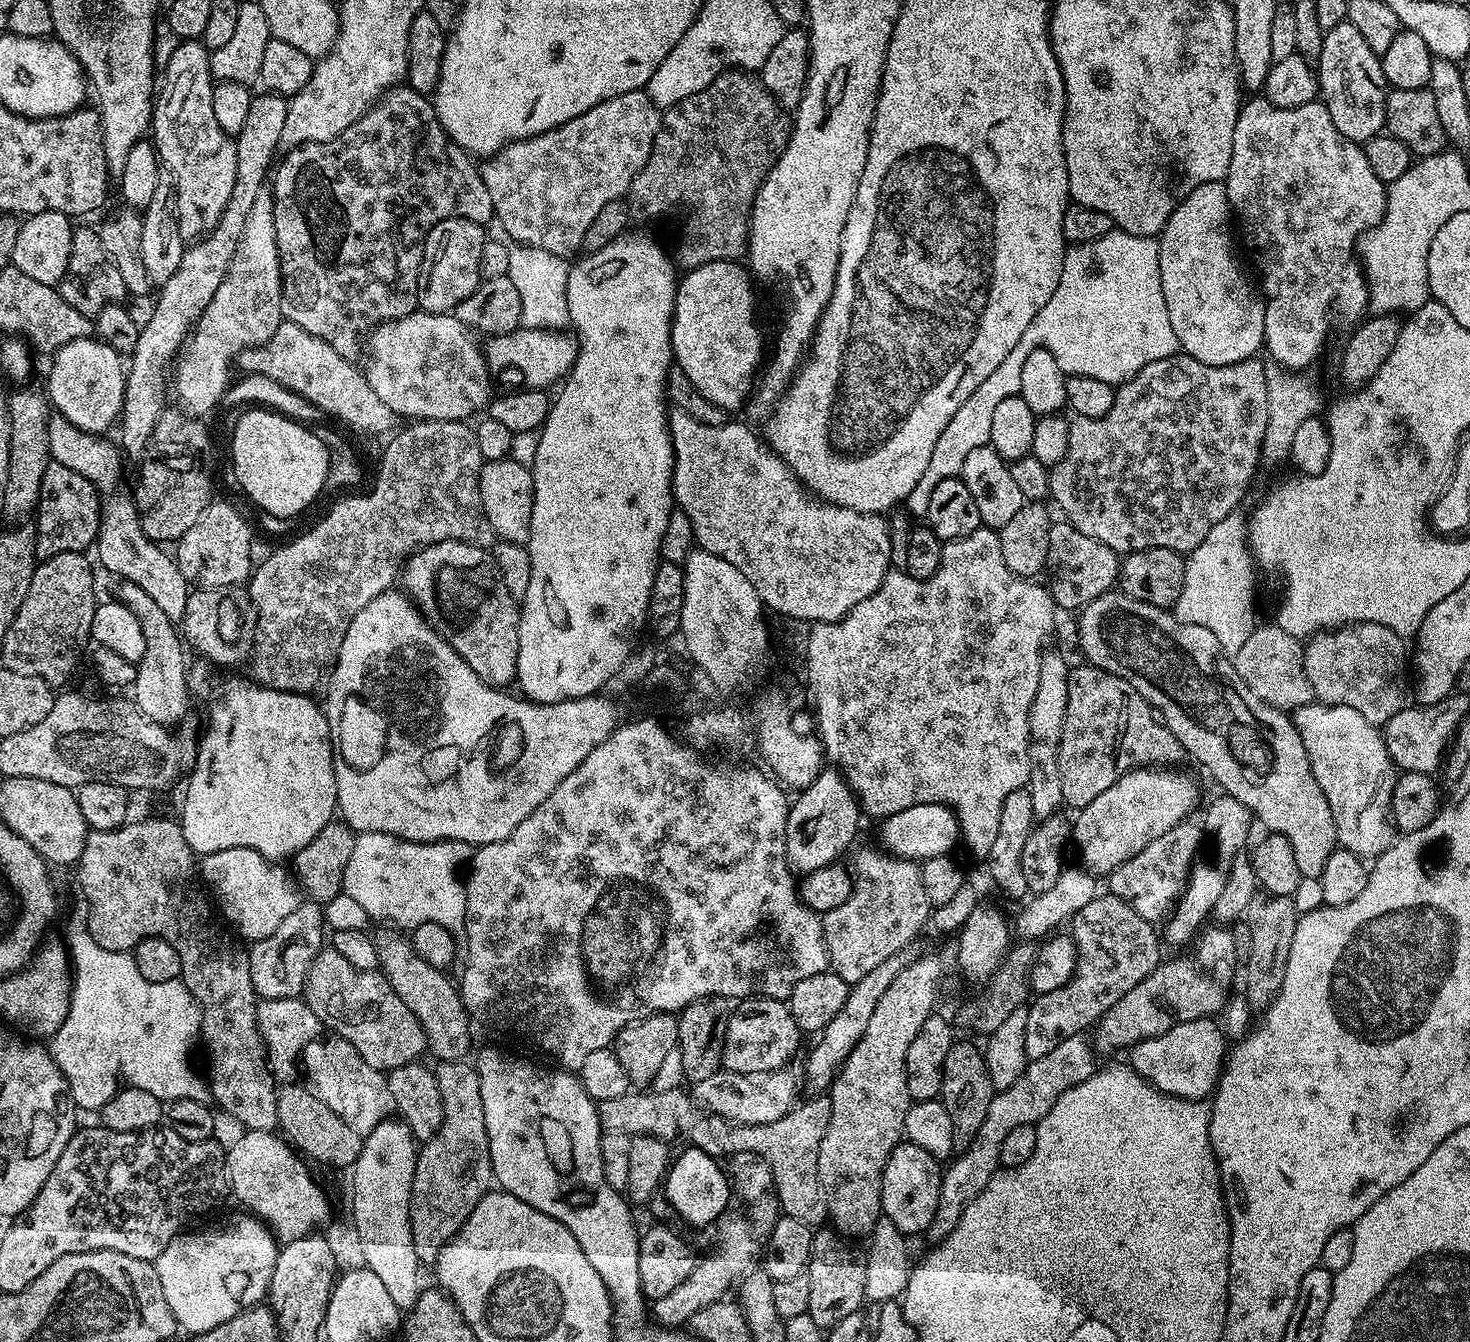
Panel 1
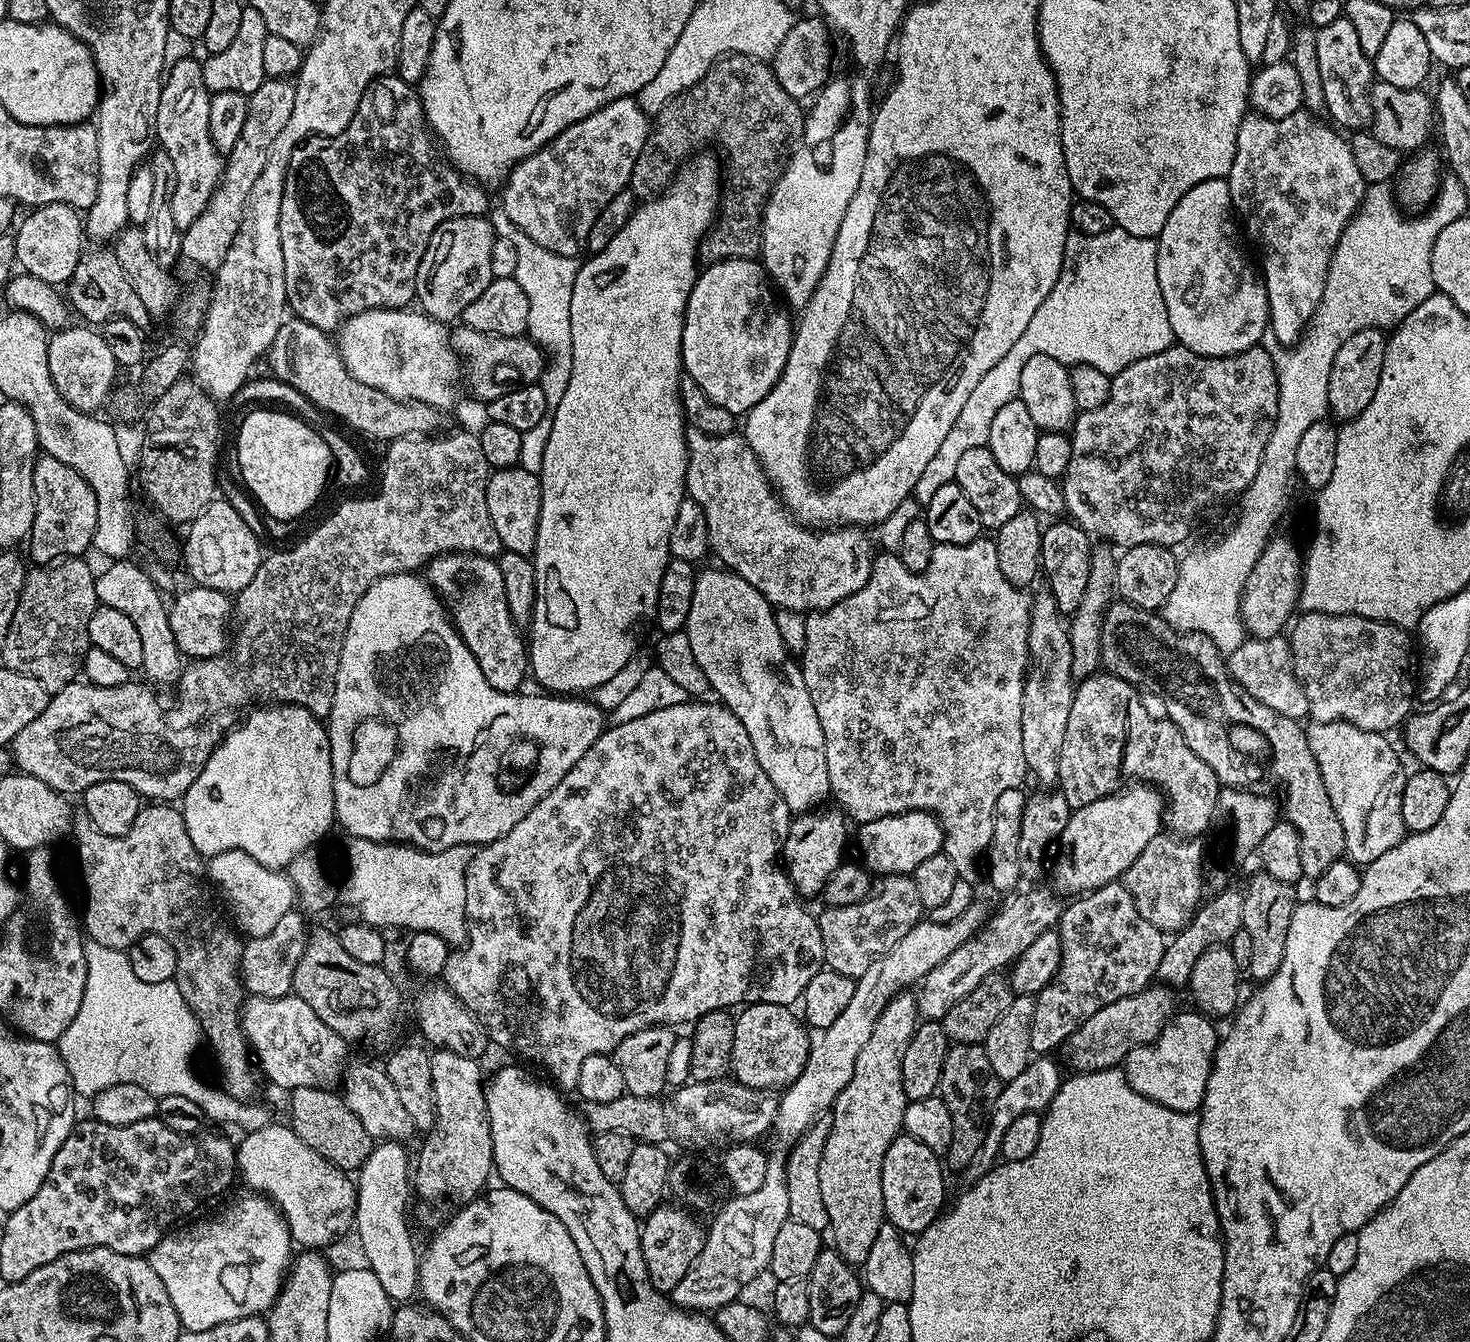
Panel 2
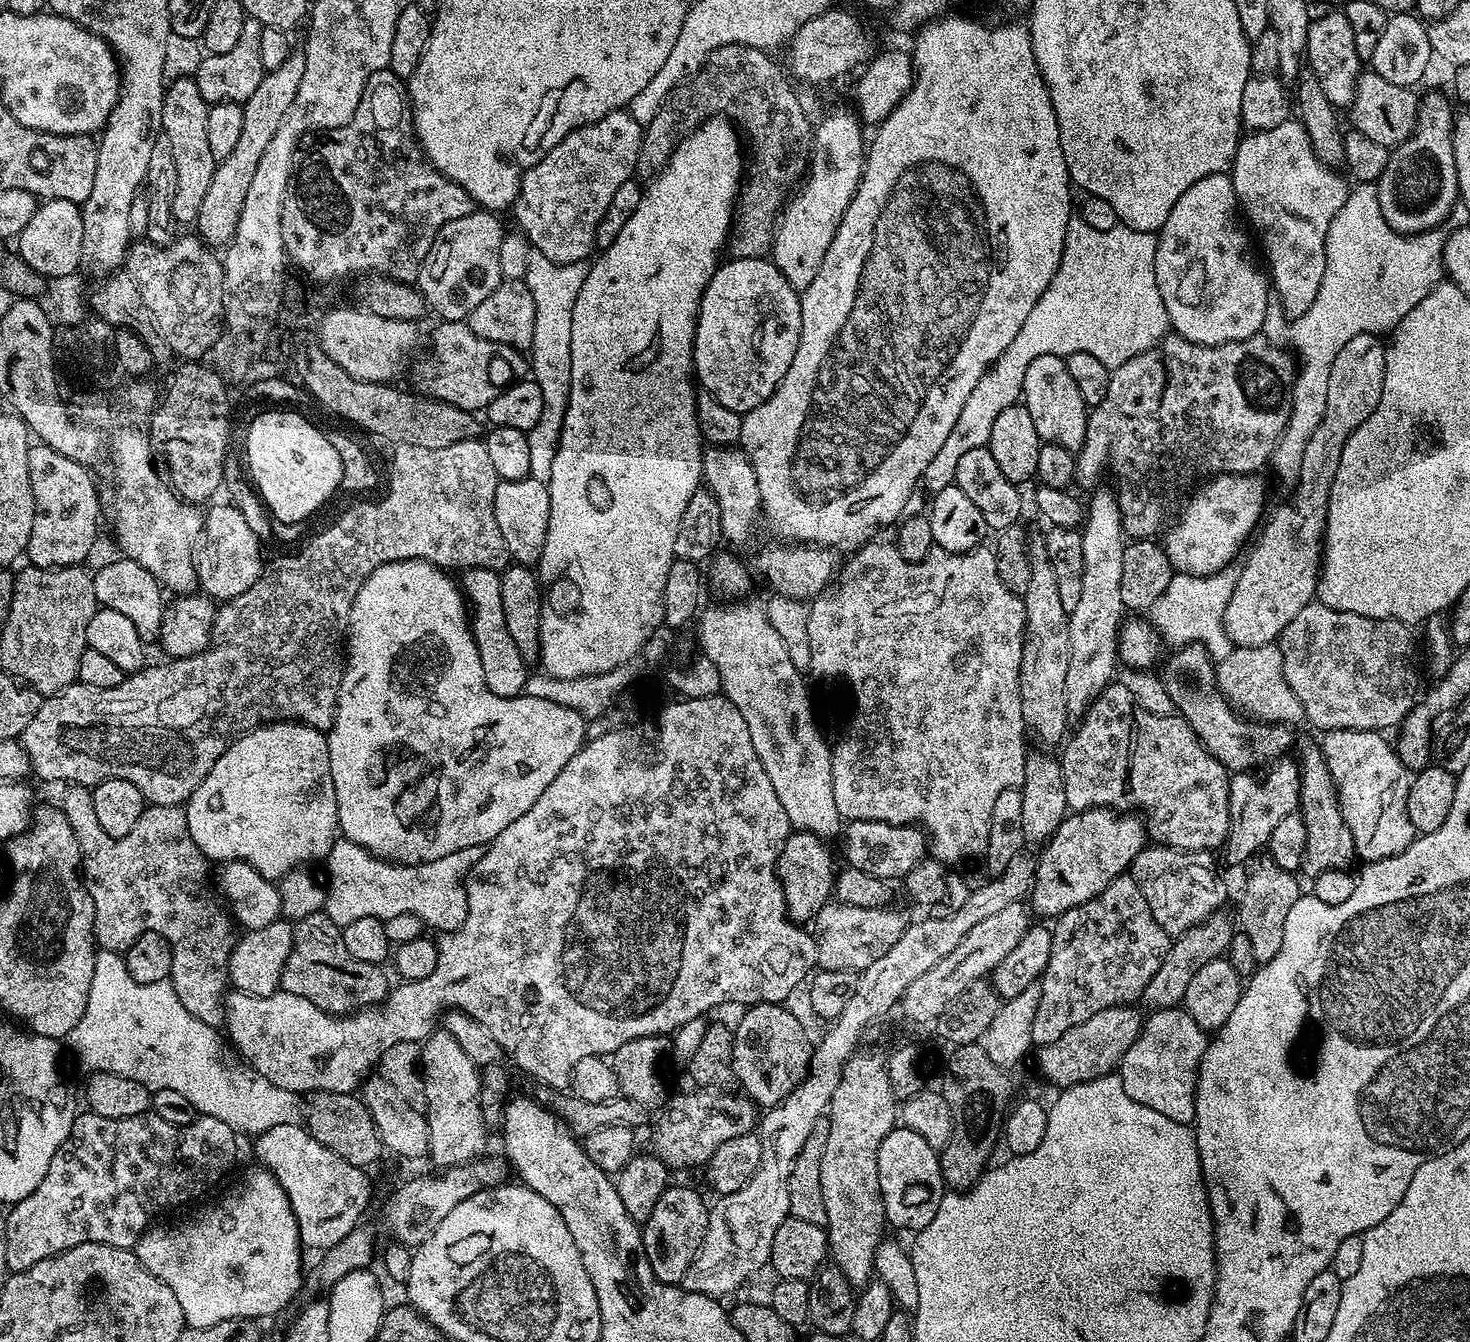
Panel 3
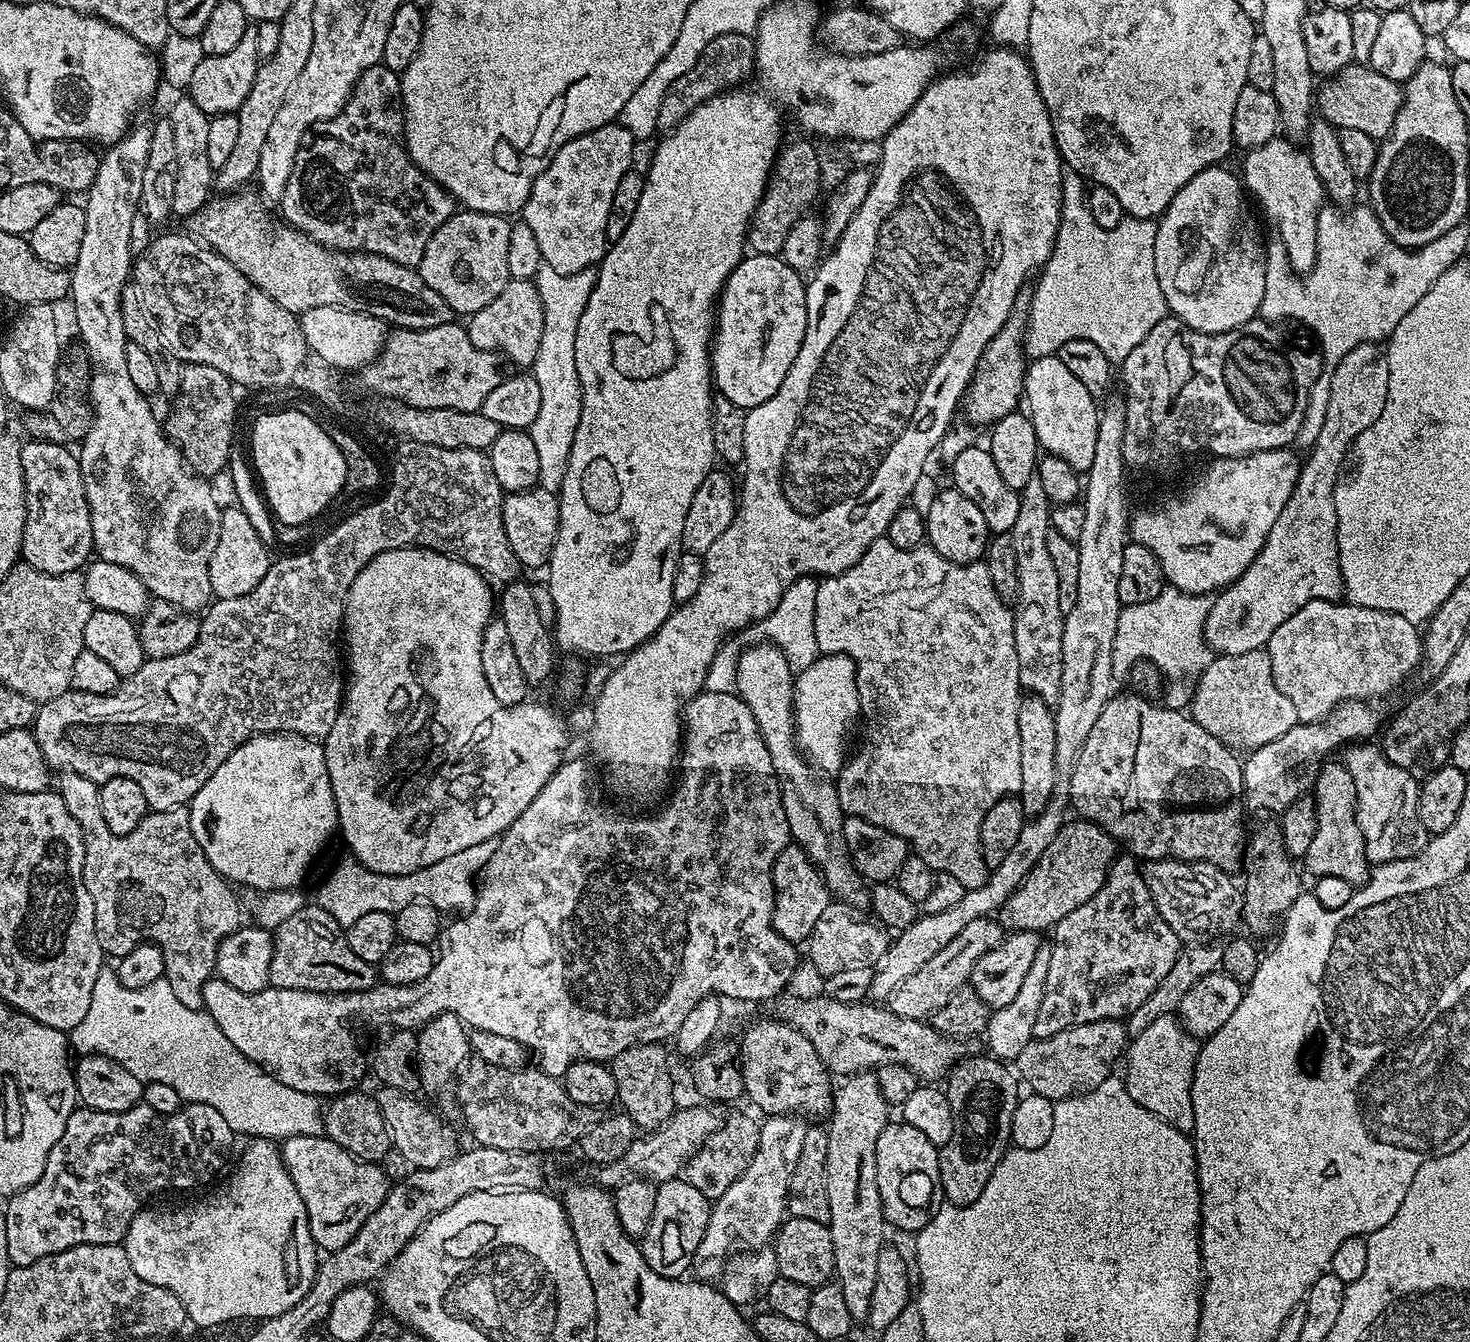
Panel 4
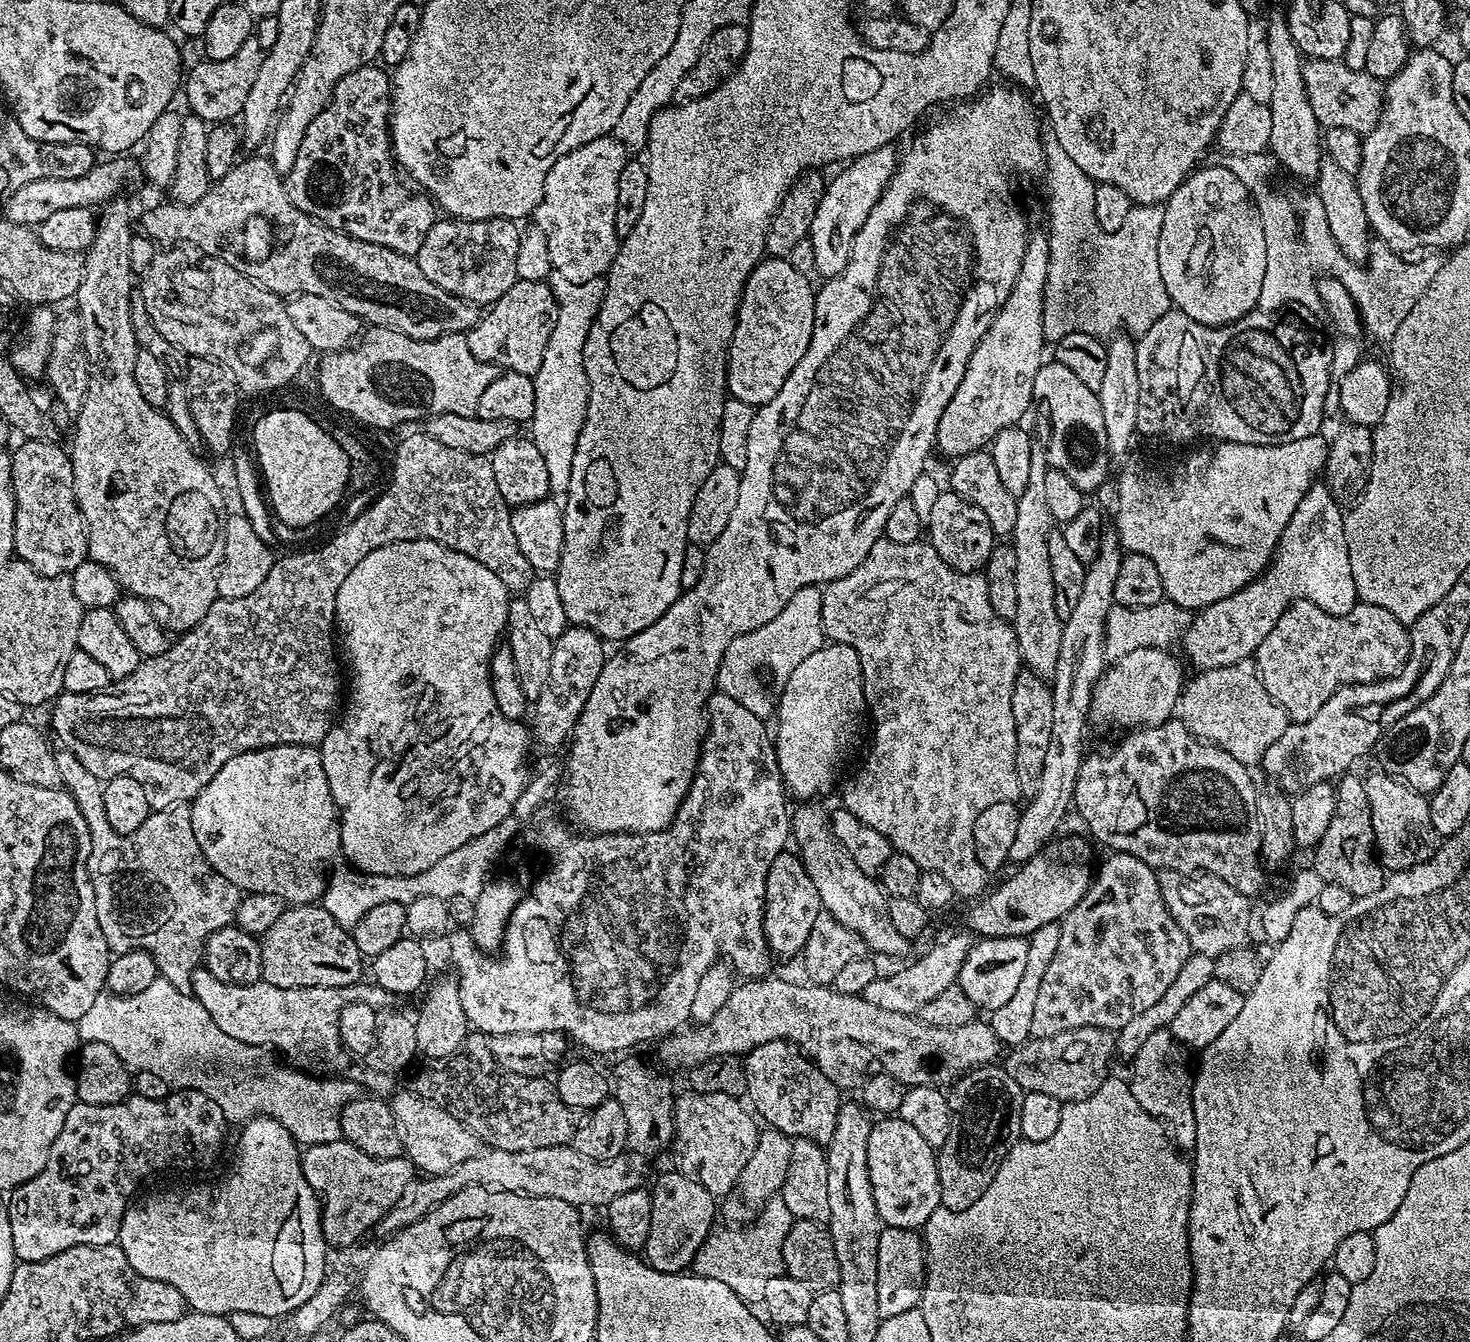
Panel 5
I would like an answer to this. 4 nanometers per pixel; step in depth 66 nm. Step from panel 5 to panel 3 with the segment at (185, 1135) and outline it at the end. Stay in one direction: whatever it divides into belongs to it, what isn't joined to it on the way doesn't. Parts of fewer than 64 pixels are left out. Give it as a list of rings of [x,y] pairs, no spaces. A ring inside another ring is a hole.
[[[87,1110],[81,1112],[81,1116],[79,1113],[73,1119],[70,1134],[64,1139],[62,1146],[58,1146],[54,1158],[50,1158],[50,1170],[46,1170],[46,1178],[42,1178],[42,1182],[38,1182],[38,1190],[34,1190],[34,1194],[26,1194],[26,1198],[22,1198],[17,1204],[13,1204],[7,1209],[8,1221],[2,1224],[2,1231],[6,1234],[6,1266],[9,1273],[30,1270],[30,1266],[34,1266],[34,1262],[42,1262],[42,1258],[57,1256],[74,1246],[82,1246],[86,1242],[135,1249],[141,1236],[153,1227],[154,1221],[157,1219],[155,1216],[159,1212],[164,1212],[167,1208],[176,1208],[179,1204],[184,1204],[187,1200],[202,1195],[211,1184],[216,1184],[223,1178],[224,1171],[231,1166],[232,1159],[236,1156],[237,1133],[233,1132],[230,1126],[226,1126],[226,1122],[213,1116],[200,1114],[186,1126],[174,1126],[163,1118],[155,1116],[151,1110],[138,1114],[134,1118],[102,1118],[102,1114],[94,1114]]]

